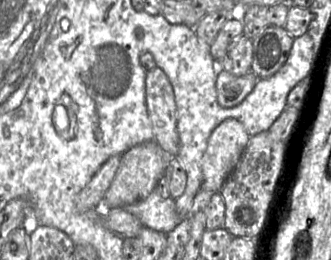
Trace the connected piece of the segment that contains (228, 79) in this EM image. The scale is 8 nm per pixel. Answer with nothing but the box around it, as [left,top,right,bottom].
[217,70,258,108]

